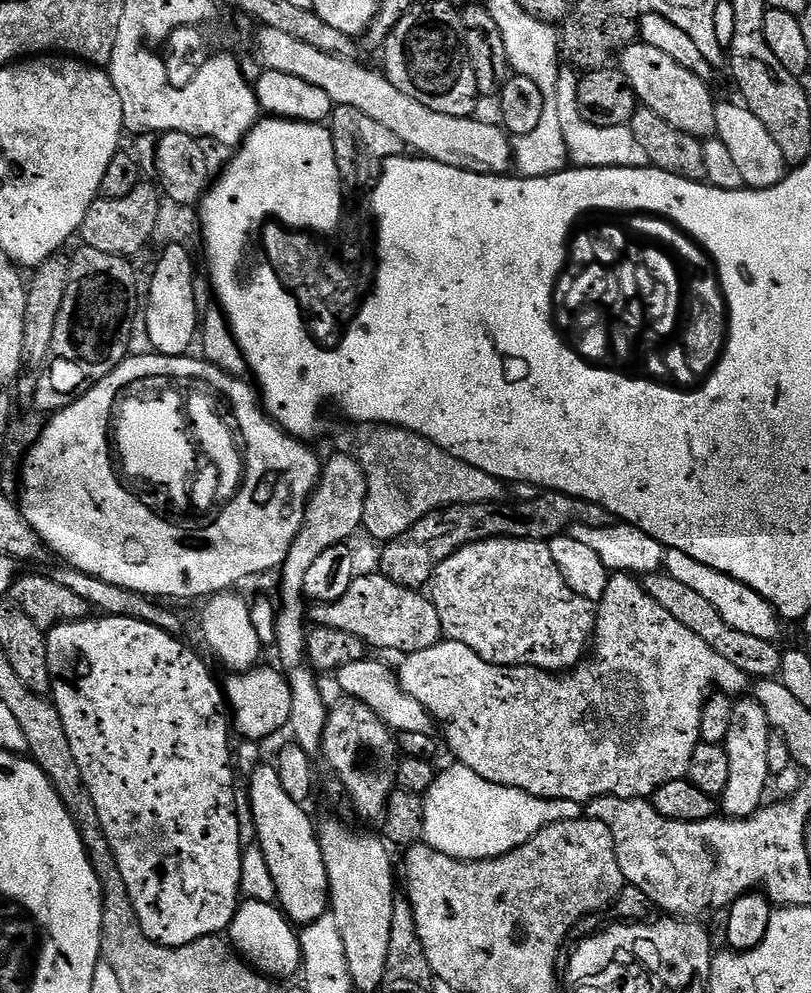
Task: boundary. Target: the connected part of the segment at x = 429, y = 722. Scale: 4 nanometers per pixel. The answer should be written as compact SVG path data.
M365 658L358 662L350 662L350 666L342 666L334 674L336 684L345 692L349 701L366 706L378 714L378 718L393 733L409 732L410 734L433 734L437 731L438 725L432 719L431 714L420 702L414 702L406 690L402 690L399 675L392 672L380 660Z

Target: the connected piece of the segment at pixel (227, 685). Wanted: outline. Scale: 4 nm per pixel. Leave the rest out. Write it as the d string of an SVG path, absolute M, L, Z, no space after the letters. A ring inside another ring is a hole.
M257 666L250 672L229 675L222 684L227 707L230 709L230 720L244 738L255 738L264 742L267 736L289 727L292 722L292 691L288 677L279 667L264 668ZM232 707L232 712L231 712Z

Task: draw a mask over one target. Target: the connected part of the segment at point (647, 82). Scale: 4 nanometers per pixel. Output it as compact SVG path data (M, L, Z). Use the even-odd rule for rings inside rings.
M633 42L619 53L618 70L626 79L637 101L643 107L654 110L662 122L674 126L674 130L682 130L682 134L690 134L697 138L716 136L716 105L717 97L712 97L709 81L698 78L686 66L678 66L674 58L662 54L662 50L654 46L646 46Z

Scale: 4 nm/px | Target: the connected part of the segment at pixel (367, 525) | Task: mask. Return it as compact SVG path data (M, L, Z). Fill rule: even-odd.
M364 426L360 437L344 432L336 440L335 451L351 456L362 466L366 478L366 510L363 531L379 542L397 540L422 517L455 504L500 502L505 499L505 481L486 474L434 446L426 438L395 426Z

